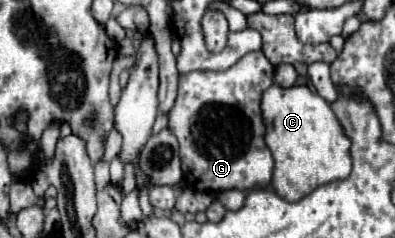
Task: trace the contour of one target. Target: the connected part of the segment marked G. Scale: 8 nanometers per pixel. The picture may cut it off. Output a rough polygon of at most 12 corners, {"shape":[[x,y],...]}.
{"shape":[[258,52],[180,74],[168,128],[194,190],[272,180]]}

